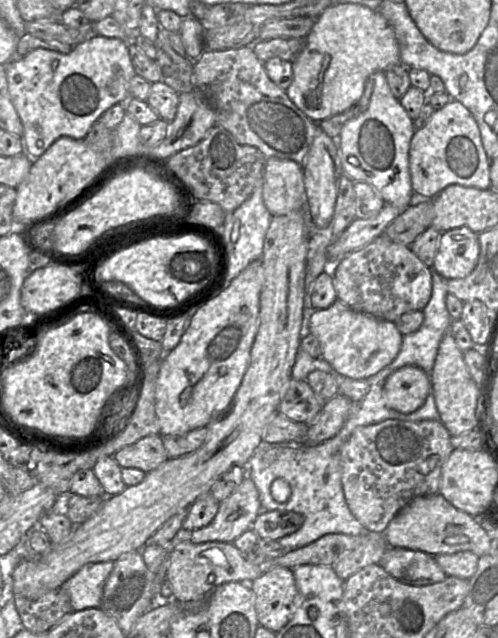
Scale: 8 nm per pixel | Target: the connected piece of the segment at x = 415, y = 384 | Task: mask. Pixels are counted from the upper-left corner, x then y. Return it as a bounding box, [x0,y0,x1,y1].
[383,365,430,414]

